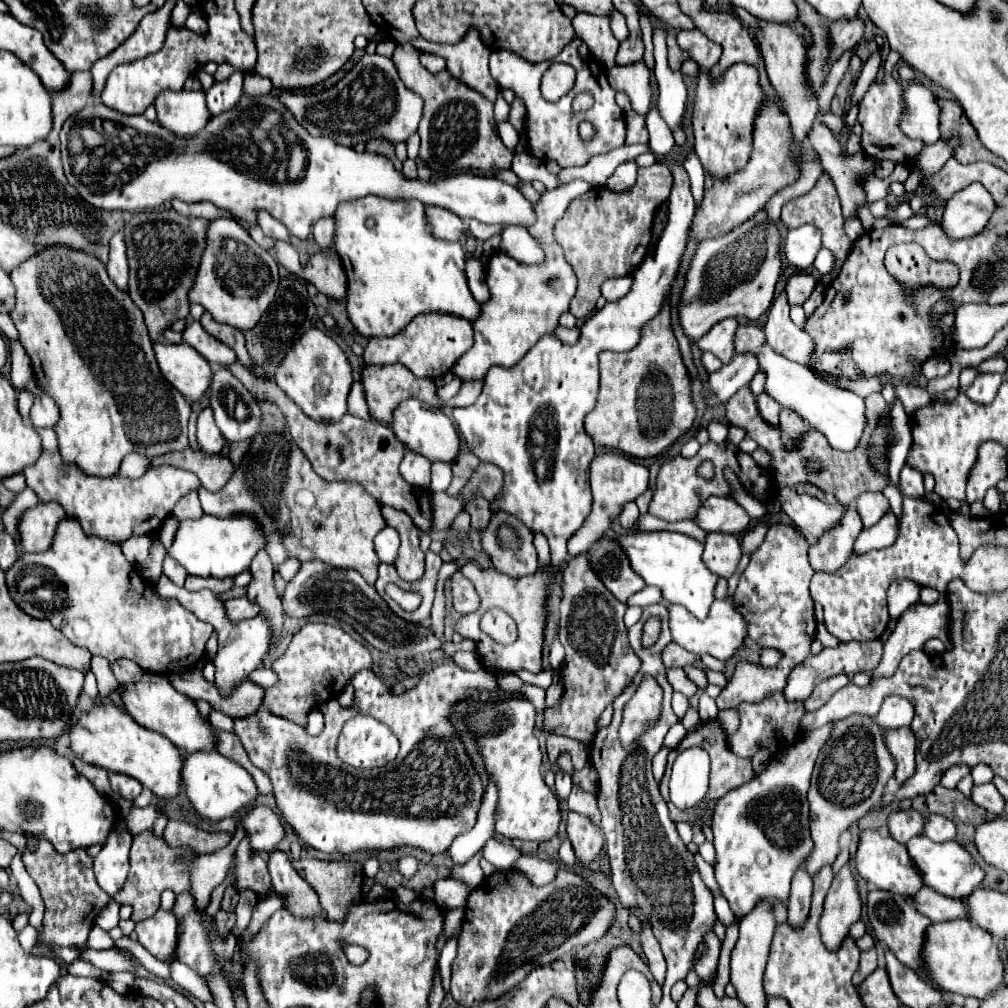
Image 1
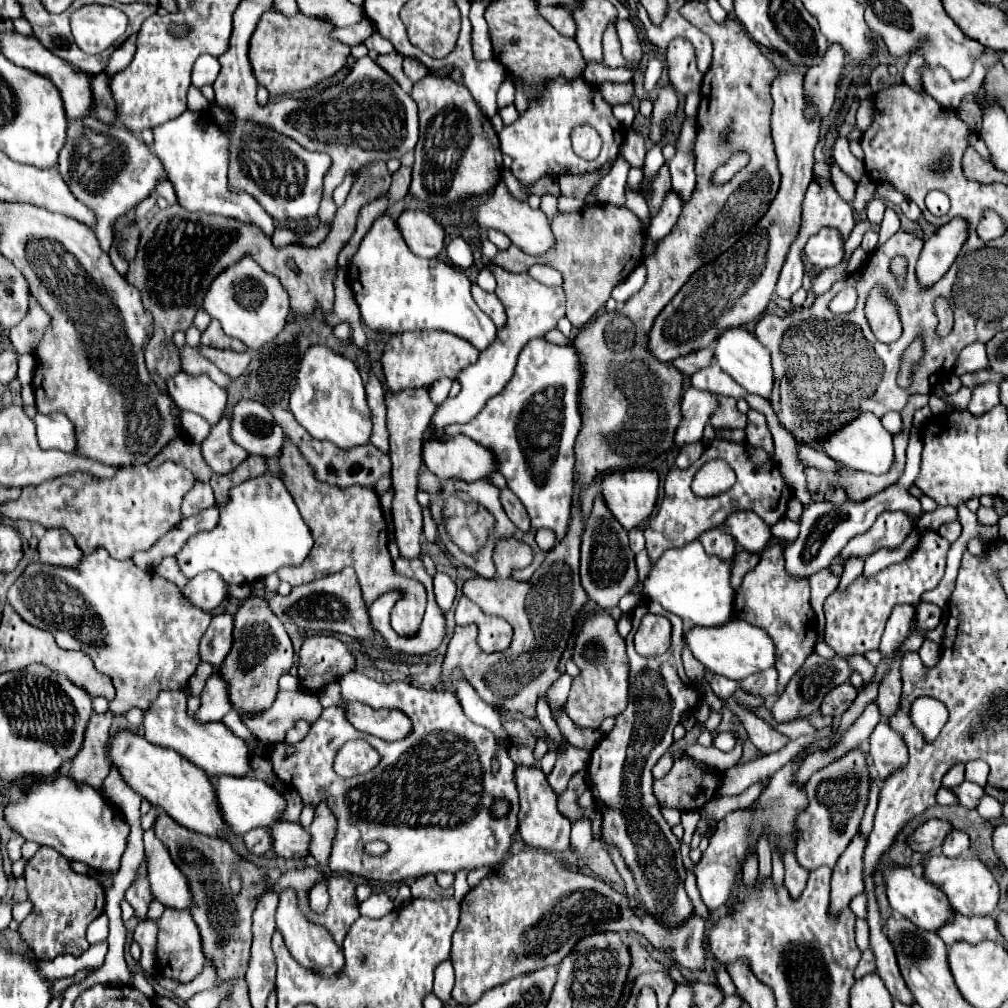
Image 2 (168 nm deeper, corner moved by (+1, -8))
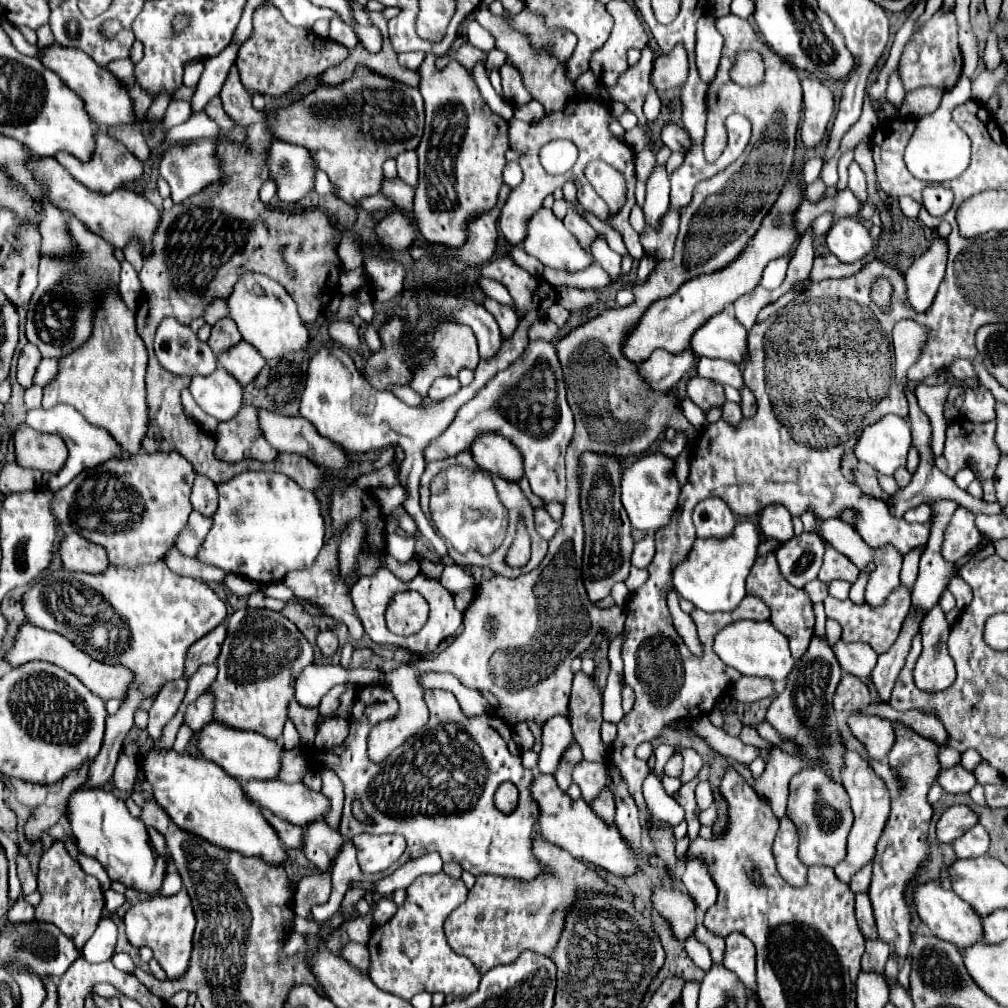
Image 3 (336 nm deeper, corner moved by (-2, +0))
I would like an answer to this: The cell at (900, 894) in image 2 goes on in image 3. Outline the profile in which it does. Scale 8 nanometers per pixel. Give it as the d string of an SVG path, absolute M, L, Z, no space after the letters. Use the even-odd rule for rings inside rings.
M927 883L927 885L917 887L915 907L917 907L917 913L919 913L921 921L929 927L929 931L935 937L953 943L959 951L965 951L967 947L983 941L981 915L977 911L973 911L973 907L969 903L965 903L963 899L959 899L953 891L945 891L939 883Z

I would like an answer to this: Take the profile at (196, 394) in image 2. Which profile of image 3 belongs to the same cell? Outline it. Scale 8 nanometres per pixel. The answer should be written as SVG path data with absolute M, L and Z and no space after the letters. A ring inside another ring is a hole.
M221 365L211 375L195 375L189 389L197 405L217 421L229 421L243 407L243 387Z

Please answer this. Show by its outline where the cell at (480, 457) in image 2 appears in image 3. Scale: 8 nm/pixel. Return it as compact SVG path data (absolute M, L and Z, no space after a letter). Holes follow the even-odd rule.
M487 433L479 435L471 447L471 455L477 461L477 465L501 479L519 483L523 477L523 455L521 451L501 435Z

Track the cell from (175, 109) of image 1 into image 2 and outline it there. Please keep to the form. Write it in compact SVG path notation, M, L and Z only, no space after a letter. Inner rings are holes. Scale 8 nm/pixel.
M186 109L180 117L162 123L154 129L152 149L166 167L168 179L176 189L178 201L186 211L206 211L222 217L232 217L240 223L254 223L264 235L272 237L274 219L248 193L230 195L228 191L228 137L206 113Z

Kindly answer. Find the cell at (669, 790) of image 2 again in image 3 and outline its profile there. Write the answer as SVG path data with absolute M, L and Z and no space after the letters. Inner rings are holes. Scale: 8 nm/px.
M675 751L671 755L671 759L665 763L665 773L671 777L681 777L681 769L683 769L683 759L681 759L681 751Z

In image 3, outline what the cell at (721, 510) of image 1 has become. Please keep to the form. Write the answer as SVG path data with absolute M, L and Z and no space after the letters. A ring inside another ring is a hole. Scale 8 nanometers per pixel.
M775 503L767 507L761 513L761 531L767 539L777 539L777 541L787 541L793 537L793 523L791 523L791 513L787 507Z

